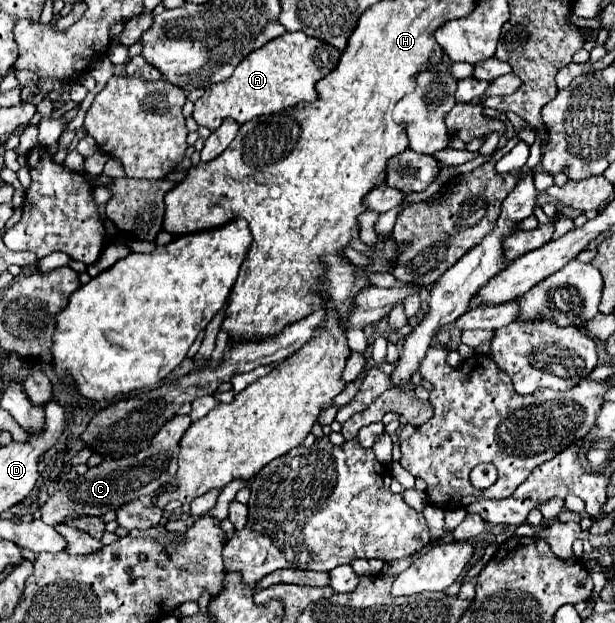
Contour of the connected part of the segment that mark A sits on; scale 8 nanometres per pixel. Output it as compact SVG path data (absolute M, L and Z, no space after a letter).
M285 32L283 36L267 42L267 46L251 52L235 68L229 80L209 86L195 102L193 120L213 132L225 118L233 118L237 124L245 124L257 116L273 114L299 102L313 102L317 80L325 78L337 66L339 56L341 52L337 48L303 32Z

